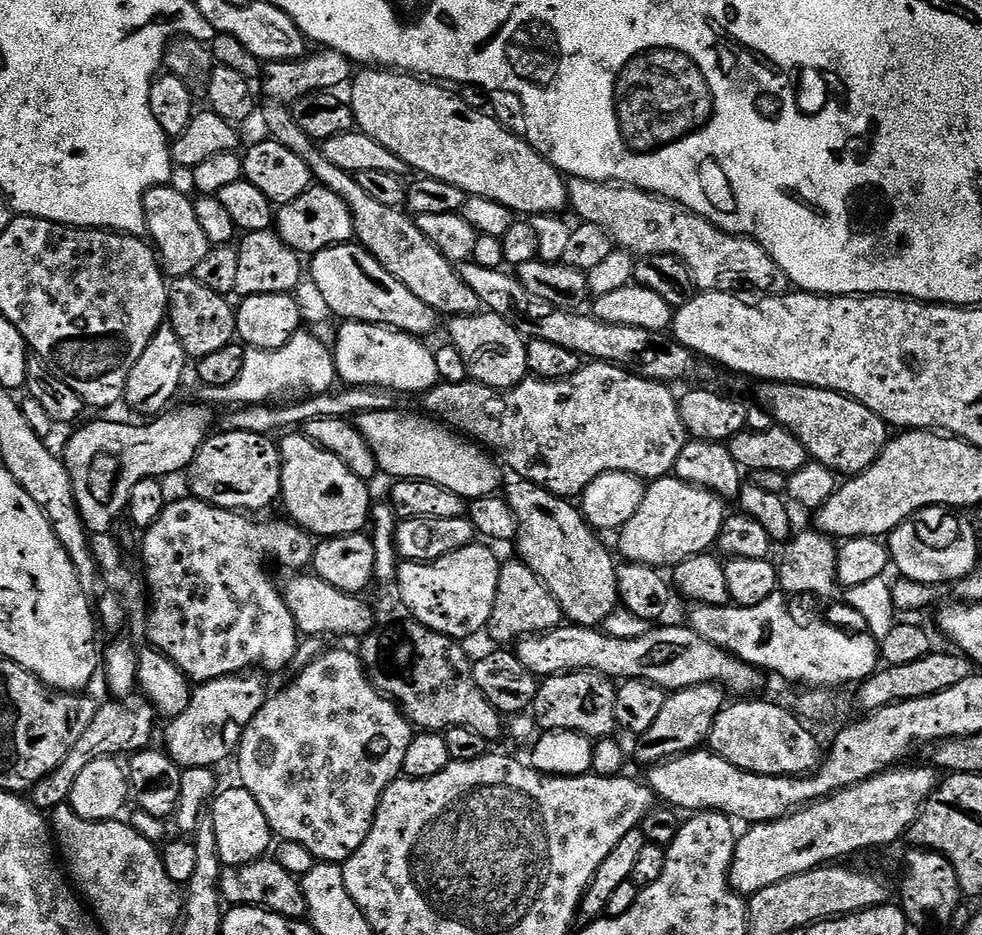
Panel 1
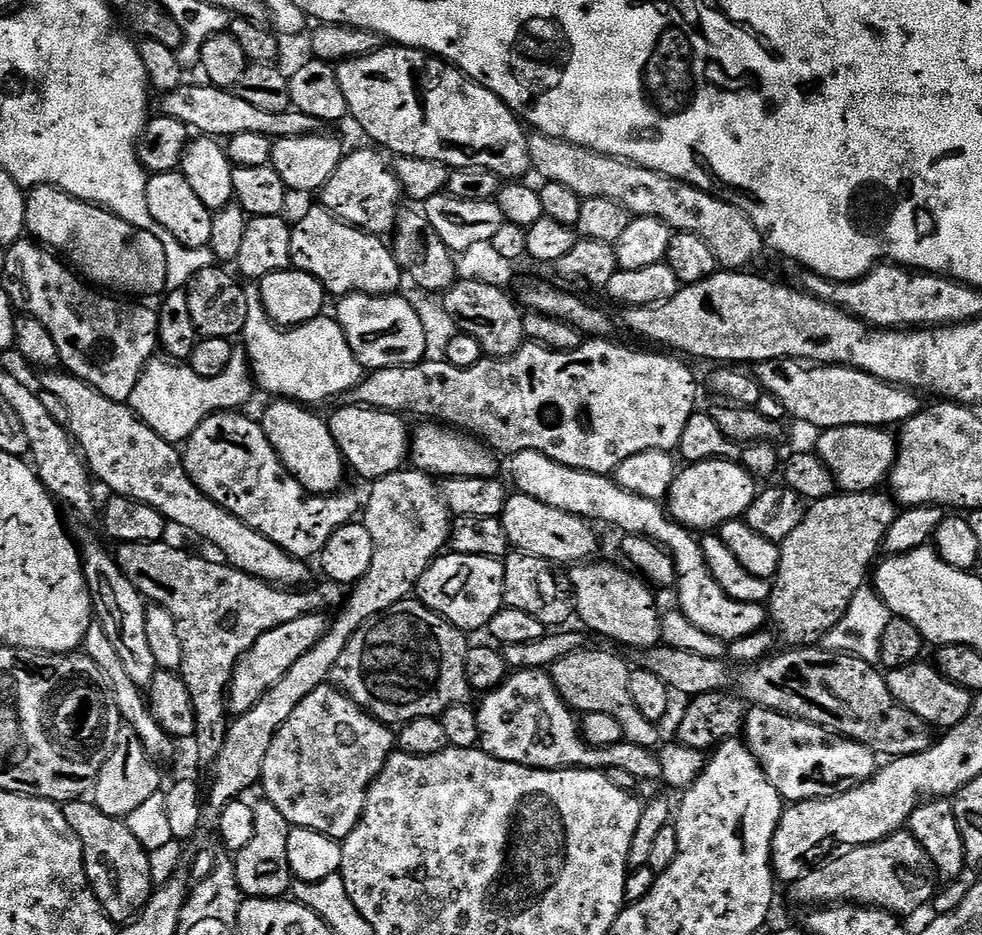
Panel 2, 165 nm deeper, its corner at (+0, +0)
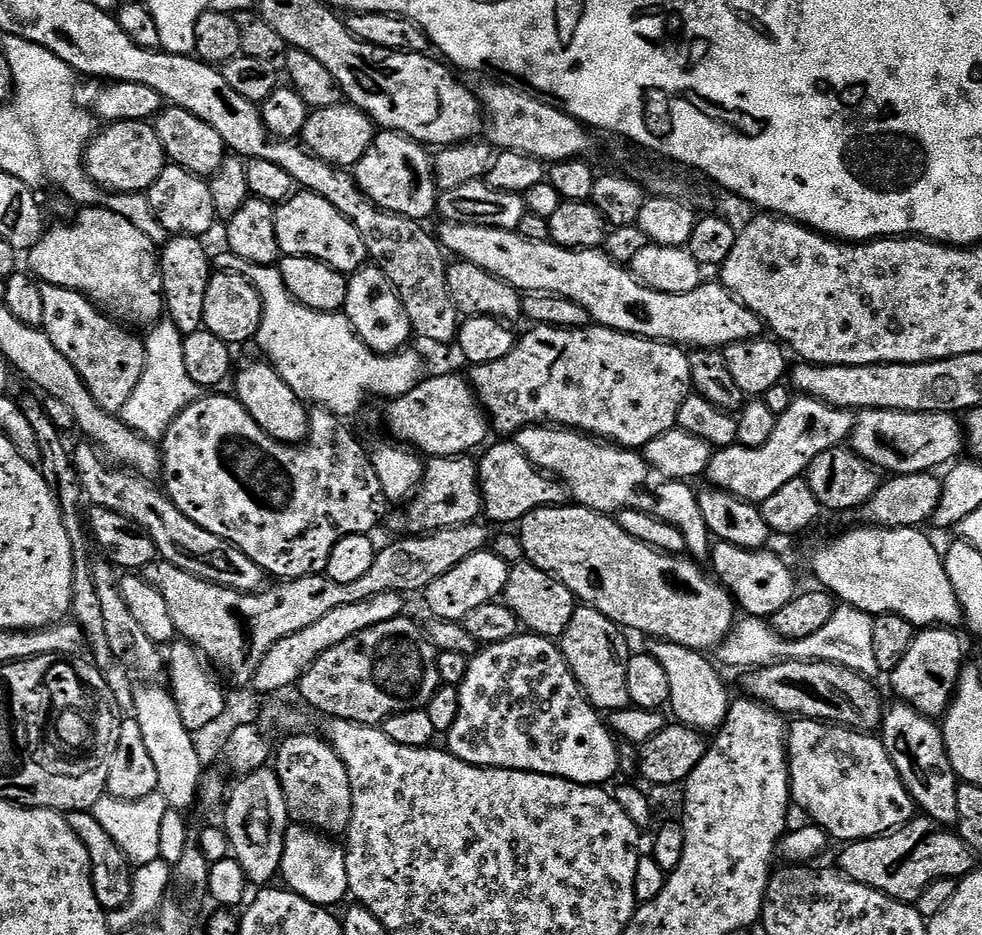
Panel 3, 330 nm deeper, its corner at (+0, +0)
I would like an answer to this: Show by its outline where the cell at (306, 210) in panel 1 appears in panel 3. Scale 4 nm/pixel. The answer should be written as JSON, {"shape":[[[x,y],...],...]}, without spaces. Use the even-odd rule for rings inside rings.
{"shape":[[[380,130],[372,140],[370,150],[366,150],[366,154],[362,154],[360,161],[354,165],[354,175],[358,186],[366,194],[366,198],[373,200],[382,210],[424,222],[427,221],[428,215],[436,212],[438,199],[436,176],[432,173],[433,159],[433,153],[425,145],[419,144],[417,140],[403,136],[401,132]]]}

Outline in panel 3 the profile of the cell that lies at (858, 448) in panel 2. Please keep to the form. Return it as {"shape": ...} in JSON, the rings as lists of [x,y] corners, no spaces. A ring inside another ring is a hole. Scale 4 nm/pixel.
{"shape":[[[866,408],[855,417],[850,447],[863,460],[870,462],[884,474],[901,476],[940,470],[951,465],[961,455],[960,448],[962,452],[962,445],[966,440],[961,421],[959,424],[956,420],[959,419],[951,412],[907,412]]]}

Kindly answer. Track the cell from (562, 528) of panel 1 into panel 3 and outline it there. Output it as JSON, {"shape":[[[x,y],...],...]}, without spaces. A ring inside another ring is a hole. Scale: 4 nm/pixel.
{"shape":[[[656,642],[651,646],[653,648],[650,648],[650,655],[658,658],[662,670],[666,670],[667,680],[670,681],[668,704],[676,715],[673,717],[687,728],[695,728],[697,732],[715,733],[723,724],[730,703],[728,688],[724,685],[723,678],[716,673],[717,665],[711,659],[708,661],[709,657],[705,653],[695,652],[677,644]]]}

